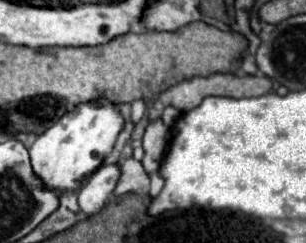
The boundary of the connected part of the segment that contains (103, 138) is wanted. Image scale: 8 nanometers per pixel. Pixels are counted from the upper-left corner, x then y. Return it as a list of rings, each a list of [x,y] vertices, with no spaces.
[[[101,101],[99,105],[79,105],[75,111],[63,115],[31,145],[29,157],[35,177],[39,177],[43,185],[47,185],[47,189],[55,189],[57,193],[65,193],[67,189],[77,191],[81,187],[81,181],[105,161],[107,153],[111,153],[121,129],[123,119],[119,115],[119,109],[109,101]]]

